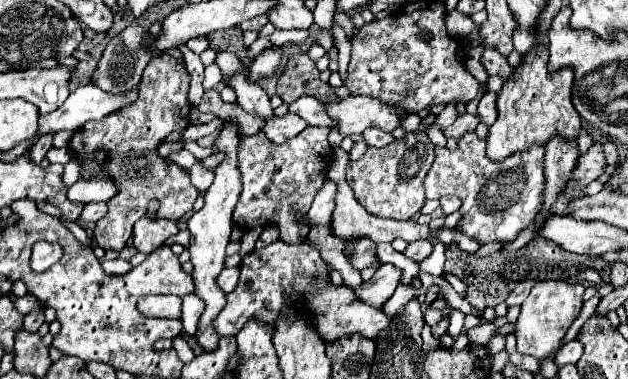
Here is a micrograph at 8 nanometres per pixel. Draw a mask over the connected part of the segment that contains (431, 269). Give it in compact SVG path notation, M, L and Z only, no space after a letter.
M432 241L432 245L434 245L434 253L430 253L424 261L420 261L418 265L420 265L420 271L426 271L426 273L430 273L430 275L436 275L436 277L440 277L442 273L444 273L444 263L446 263L446 247L442 245L442 241Z

